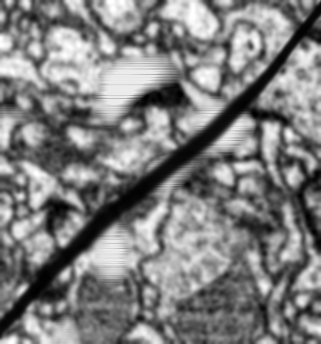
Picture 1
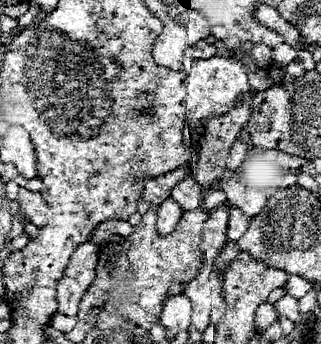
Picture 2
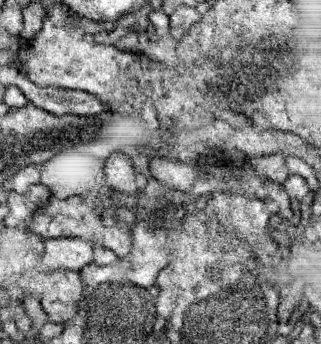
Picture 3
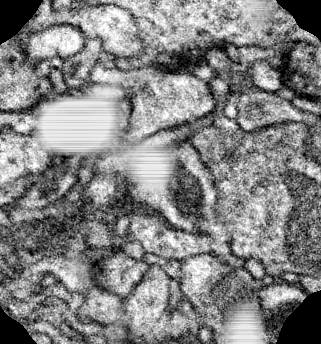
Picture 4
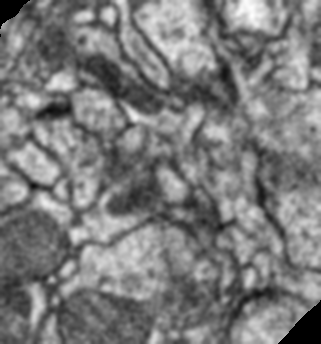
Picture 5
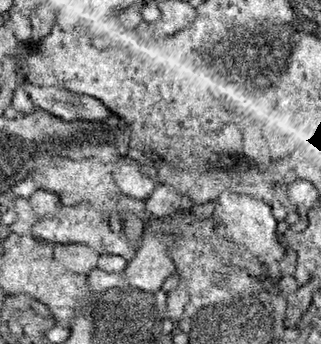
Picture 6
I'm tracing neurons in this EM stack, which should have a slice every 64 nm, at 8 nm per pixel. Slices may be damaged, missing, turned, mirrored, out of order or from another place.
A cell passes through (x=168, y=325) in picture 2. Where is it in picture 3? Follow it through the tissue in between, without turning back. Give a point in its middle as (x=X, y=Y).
(x=38, y=194)

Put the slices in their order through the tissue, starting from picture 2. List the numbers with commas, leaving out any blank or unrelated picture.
2, 6, 3, 5, 1, 4

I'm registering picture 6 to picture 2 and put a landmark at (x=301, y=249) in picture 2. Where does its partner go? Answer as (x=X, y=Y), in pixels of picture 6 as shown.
(x=95, y=330)

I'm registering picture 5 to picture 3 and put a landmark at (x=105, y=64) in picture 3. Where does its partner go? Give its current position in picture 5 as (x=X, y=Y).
(x=196, y=56)

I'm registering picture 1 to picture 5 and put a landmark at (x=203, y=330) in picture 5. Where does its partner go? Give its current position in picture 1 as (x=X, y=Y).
(x=292, y=246)

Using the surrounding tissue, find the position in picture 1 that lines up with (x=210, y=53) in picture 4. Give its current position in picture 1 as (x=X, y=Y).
(x=270, y=114)

